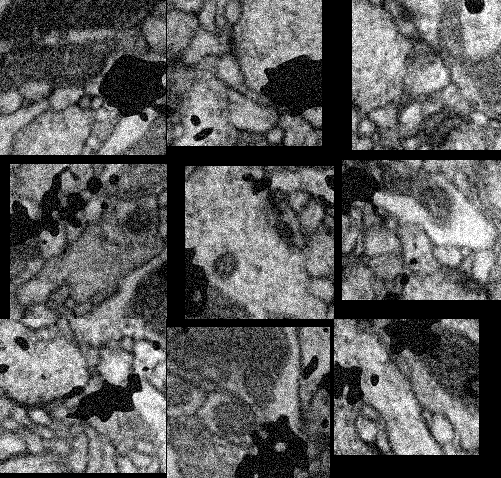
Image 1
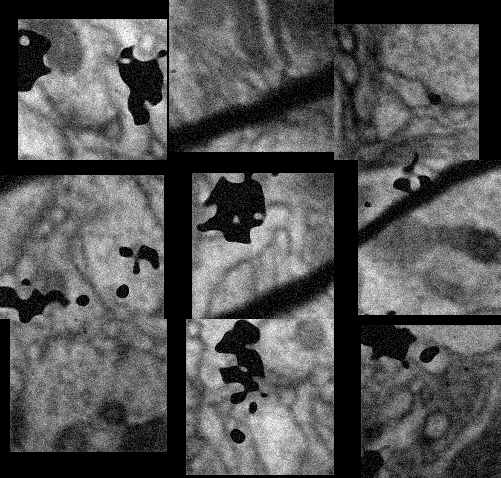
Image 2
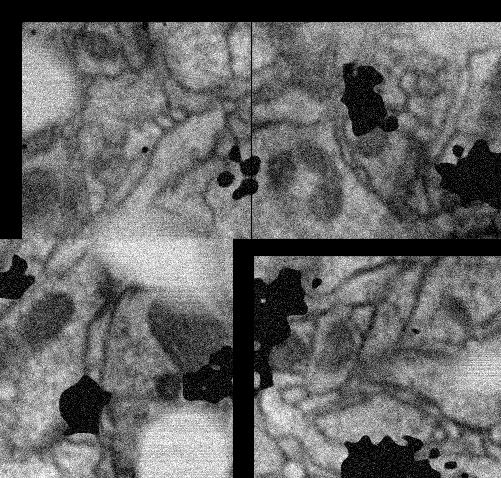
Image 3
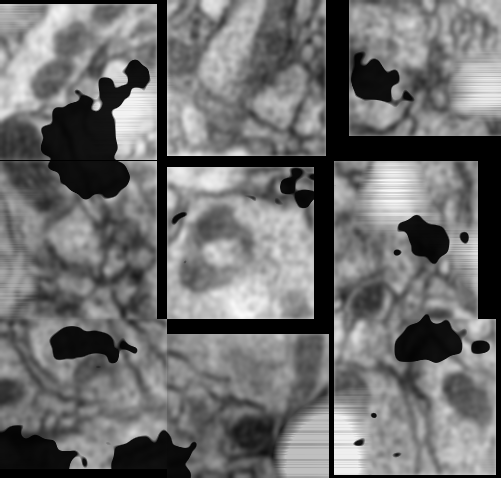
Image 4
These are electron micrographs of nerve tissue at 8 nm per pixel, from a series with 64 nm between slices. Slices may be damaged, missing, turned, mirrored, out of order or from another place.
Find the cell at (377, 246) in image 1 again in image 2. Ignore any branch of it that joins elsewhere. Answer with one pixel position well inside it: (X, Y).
(134, 132)

